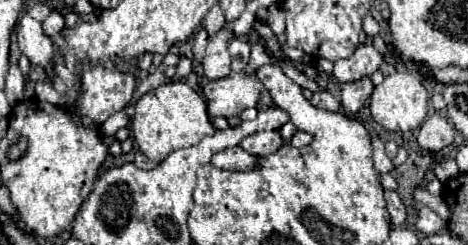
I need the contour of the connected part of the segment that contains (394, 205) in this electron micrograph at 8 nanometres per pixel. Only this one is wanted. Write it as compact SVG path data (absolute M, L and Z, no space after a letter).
M386 191L386 193L384 193L384 199L386 199L386 209L388 209L388 215L390 215L392 223L394 223L396 227L404 225L404 223L406 223L406 207L404 207L404 203L400 201L398 193L396 193L396 191Z

